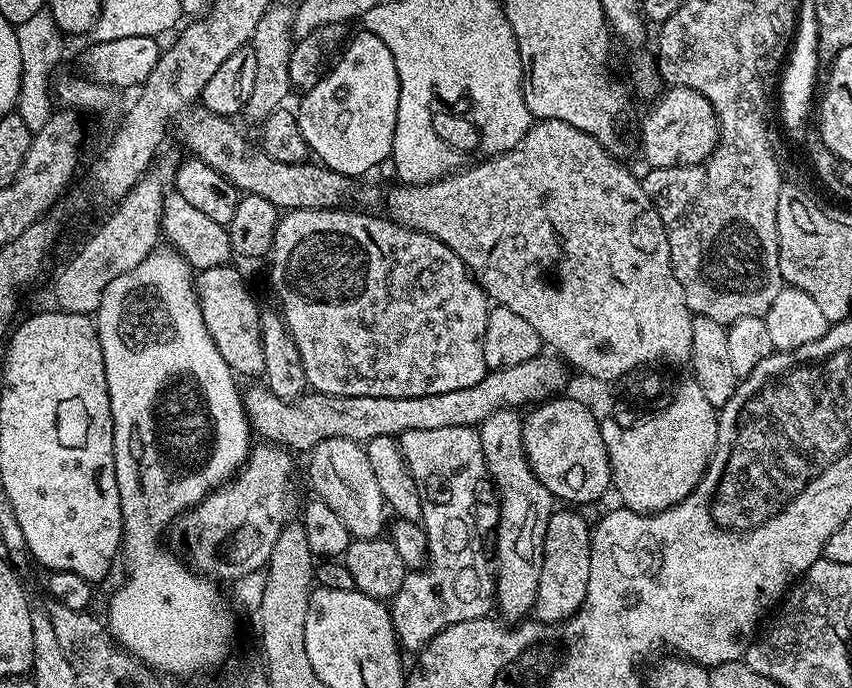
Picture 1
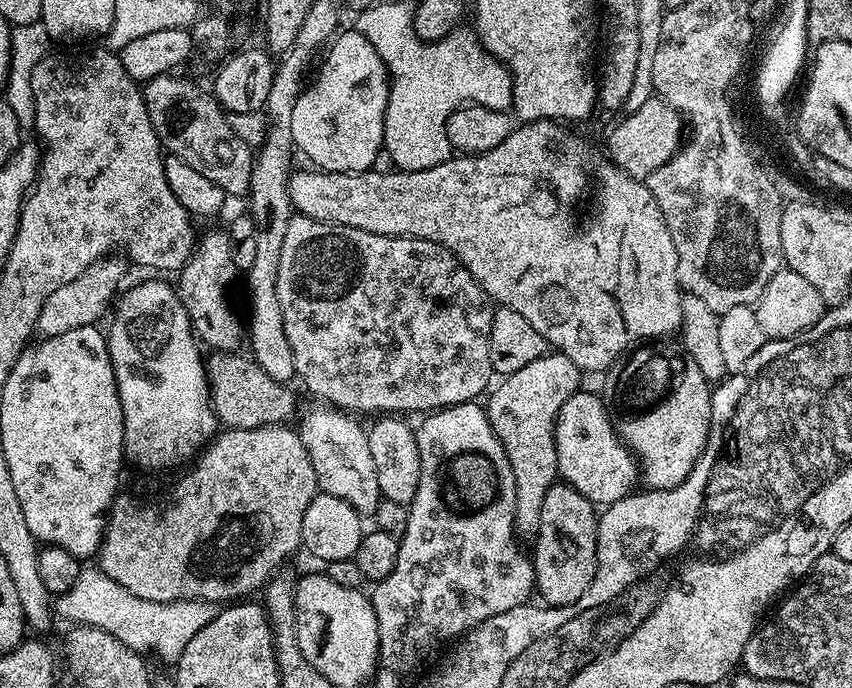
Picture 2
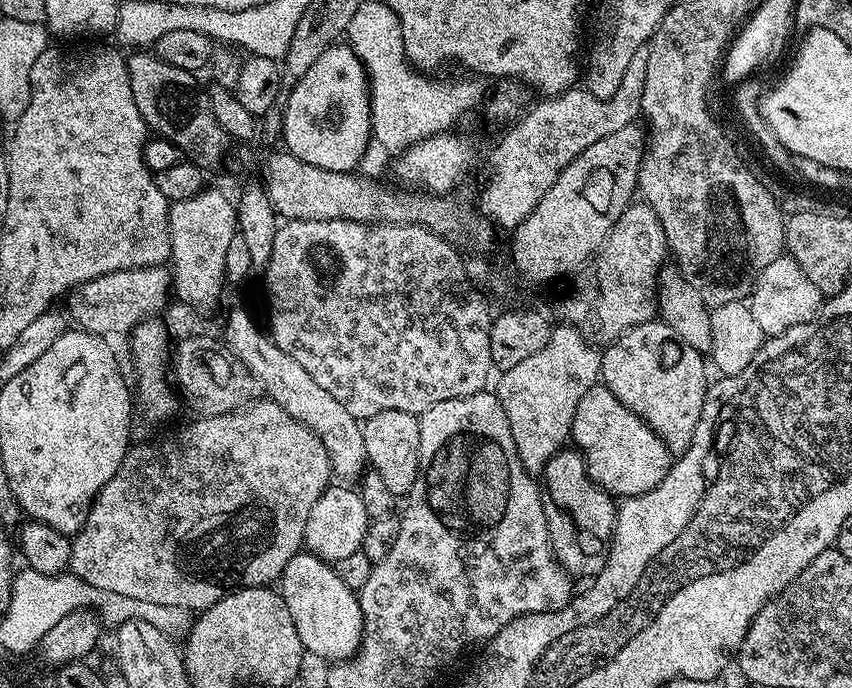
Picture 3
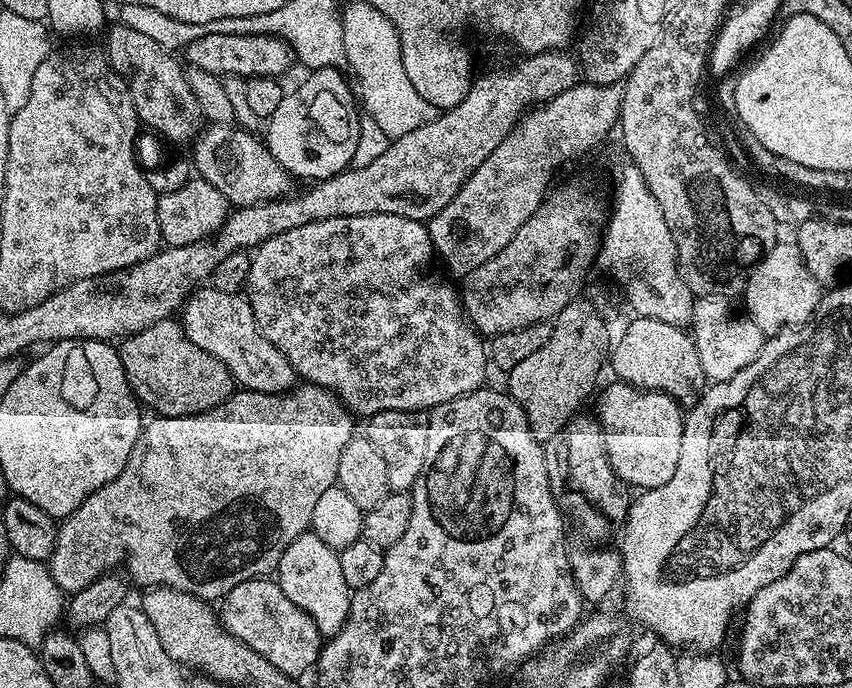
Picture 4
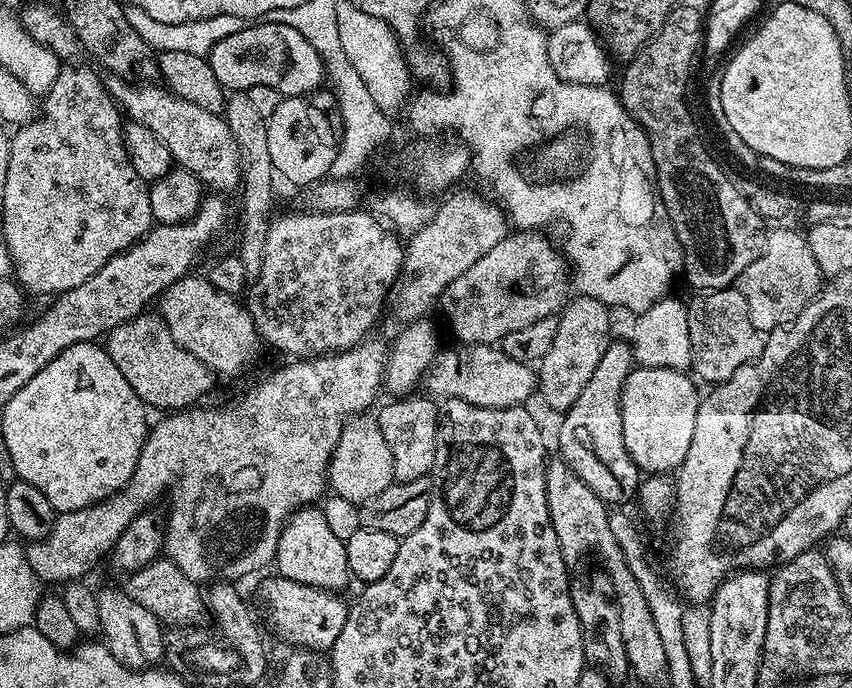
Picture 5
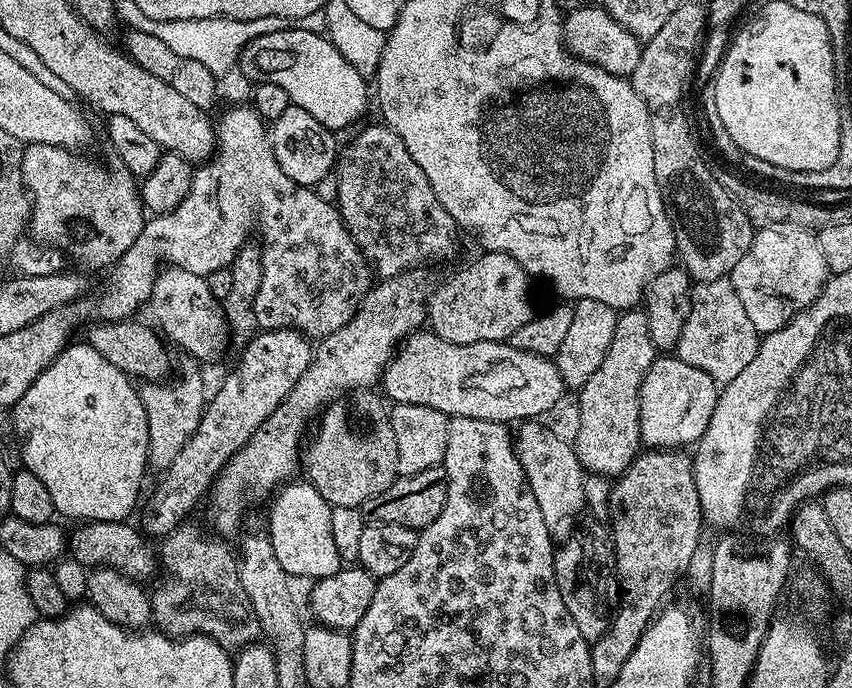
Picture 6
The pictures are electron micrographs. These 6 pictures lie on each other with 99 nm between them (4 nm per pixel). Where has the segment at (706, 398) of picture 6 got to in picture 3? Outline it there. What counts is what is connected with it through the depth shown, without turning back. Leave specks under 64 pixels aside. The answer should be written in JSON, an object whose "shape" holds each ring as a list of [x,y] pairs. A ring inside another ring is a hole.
{"shape":[[[598,382],[590,390],[586,390],[586,398],[578,402],[578,410],[574,410],[570,440],[583,456],[592,481],[599,488],[605,488],[614,498],[627,498],[654,490],[660,485],[662,478],[666,478],[668,469],[674,463],[673,453],[668,451],[662,437],[645,420],[638,418],[638,414],[622,406],[622,402],[618,402],[618,398],[610,394],[603,382]]]}

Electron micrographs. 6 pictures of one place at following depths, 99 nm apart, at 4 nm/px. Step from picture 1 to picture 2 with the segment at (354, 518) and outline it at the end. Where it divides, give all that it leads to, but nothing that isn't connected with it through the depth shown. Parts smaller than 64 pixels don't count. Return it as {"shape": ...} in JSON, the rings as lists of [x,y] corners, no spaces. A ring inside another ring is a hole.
{"shape":[[[335,406],[312,408],[299,417],[298,431],[310,454],[314,466],[316,487],[326,494],[350,502],[361,514],[375,513],[382,499],[378,486],[378,473],[374,470],[374,458],[370,458],[370,442],[365,425],[360,425],[347,411]]]}

